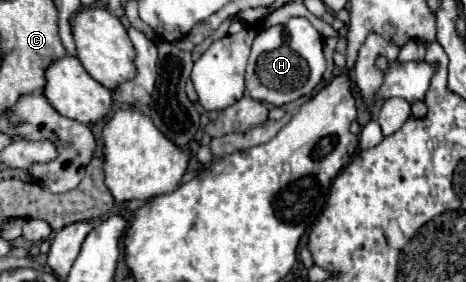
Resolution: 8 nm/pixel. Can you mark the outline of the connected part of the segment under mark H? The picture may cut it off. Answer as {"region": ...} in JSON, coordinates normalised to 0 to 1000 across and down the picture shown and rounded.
{"region":[[[622,64],[618,85],[597,85],[558,106],[528,241],[528,333],[545,355],[575,362],[584,376],[609,376],[648,340],[665,340],[691,291],[700,213],[691,184],[691,128],[657,64]]]}

